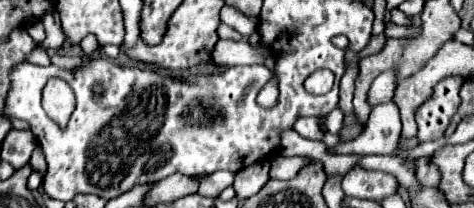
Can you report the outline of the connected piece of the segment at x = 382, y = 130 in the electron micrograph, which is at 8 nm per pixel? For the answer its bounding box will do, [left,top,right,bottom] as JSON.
[330,100,400,154]

